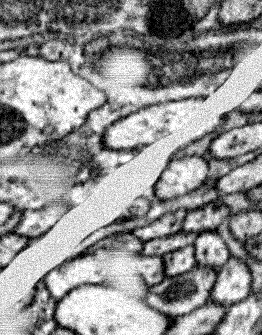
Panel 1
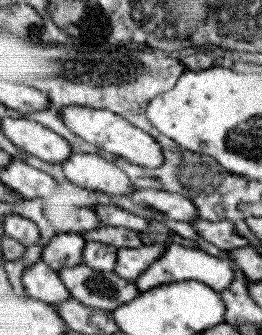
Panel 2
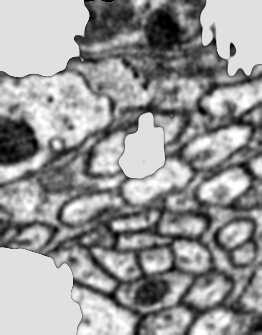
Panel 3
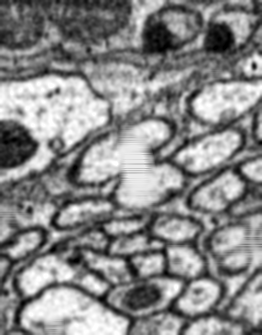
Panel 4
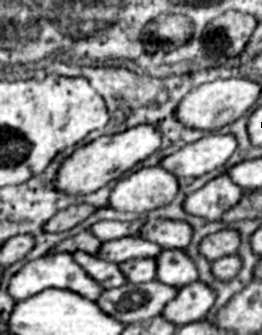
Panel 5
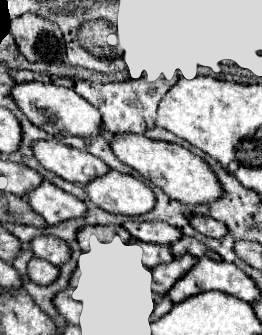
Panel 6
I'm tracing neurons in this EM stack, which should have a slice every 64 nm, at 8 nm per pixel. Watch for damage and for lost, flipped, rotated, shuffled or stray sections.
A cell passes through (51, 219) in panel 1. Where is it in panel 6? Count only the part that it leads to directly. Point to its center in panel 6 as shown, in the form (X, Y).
(257, 256)

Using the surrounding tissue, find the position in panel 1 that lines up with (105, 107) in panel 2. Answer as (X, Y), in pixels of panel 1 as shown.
(154, 105)

